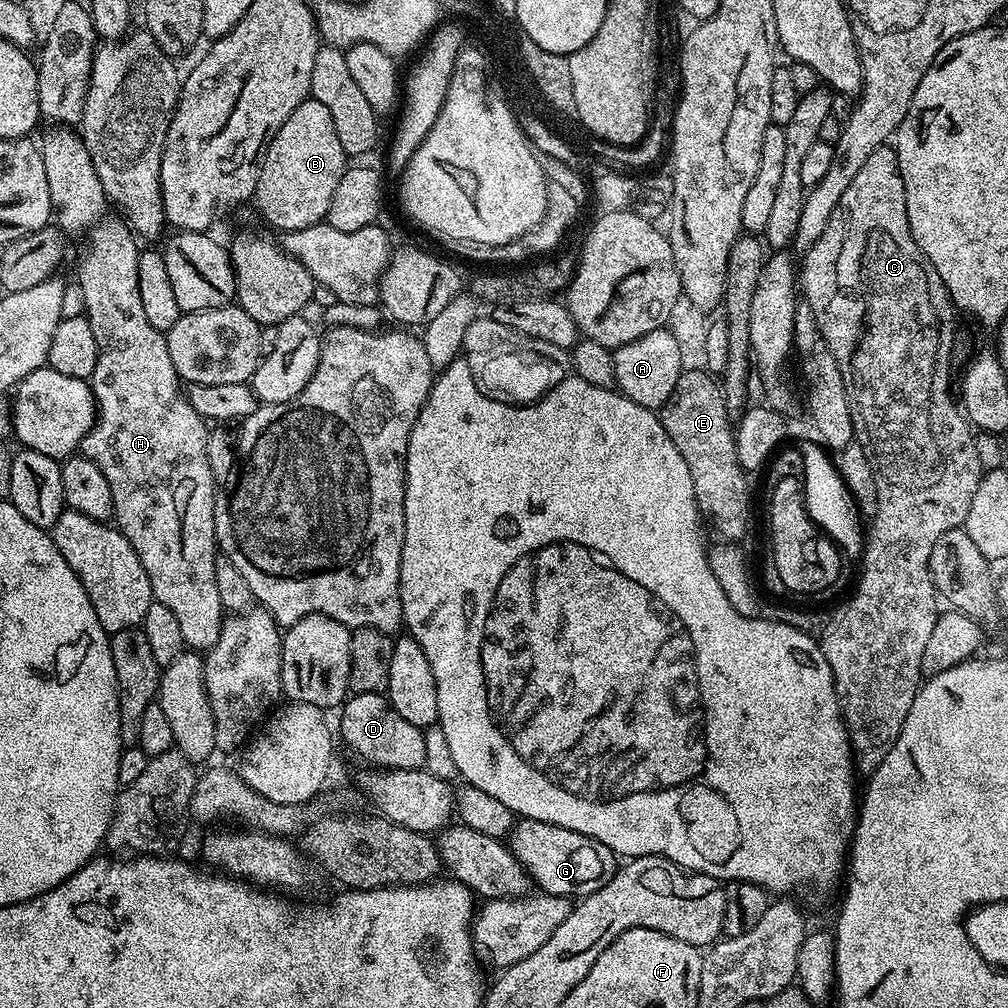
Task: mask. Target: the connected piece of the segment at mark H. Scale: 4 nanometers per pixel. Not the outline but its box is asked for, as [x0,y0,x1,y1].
[38,126,226,653]

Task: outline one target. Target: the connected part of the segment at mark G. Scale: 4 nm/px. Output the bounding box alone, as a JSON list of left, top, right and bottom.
[506,819,618,896]

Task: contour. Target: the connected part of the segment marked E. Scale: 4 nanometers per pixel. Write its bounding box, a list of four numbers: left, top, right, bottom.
[658,370,749,542]

